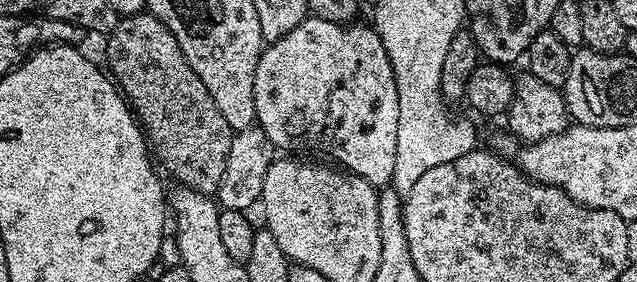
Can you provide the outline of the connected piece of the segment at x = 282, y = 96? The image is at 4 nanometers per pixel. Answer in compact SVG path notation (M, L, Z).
M314 17L304 19L297 29L290 31L281 39L268 42L257 61L257 73L253 77L253 101L255 102L256 124L269 137L269 141L283 153L299 153L295 151L320 151L328 155L340 168L352 175L359 175L369 181L376 189L383 189L391 183L393 165L397 165L397 81L393 77L393 65L389 61L389 53L385 53L385 45L381 41L378 30L374 26L355 27L342 23L330 23Z

